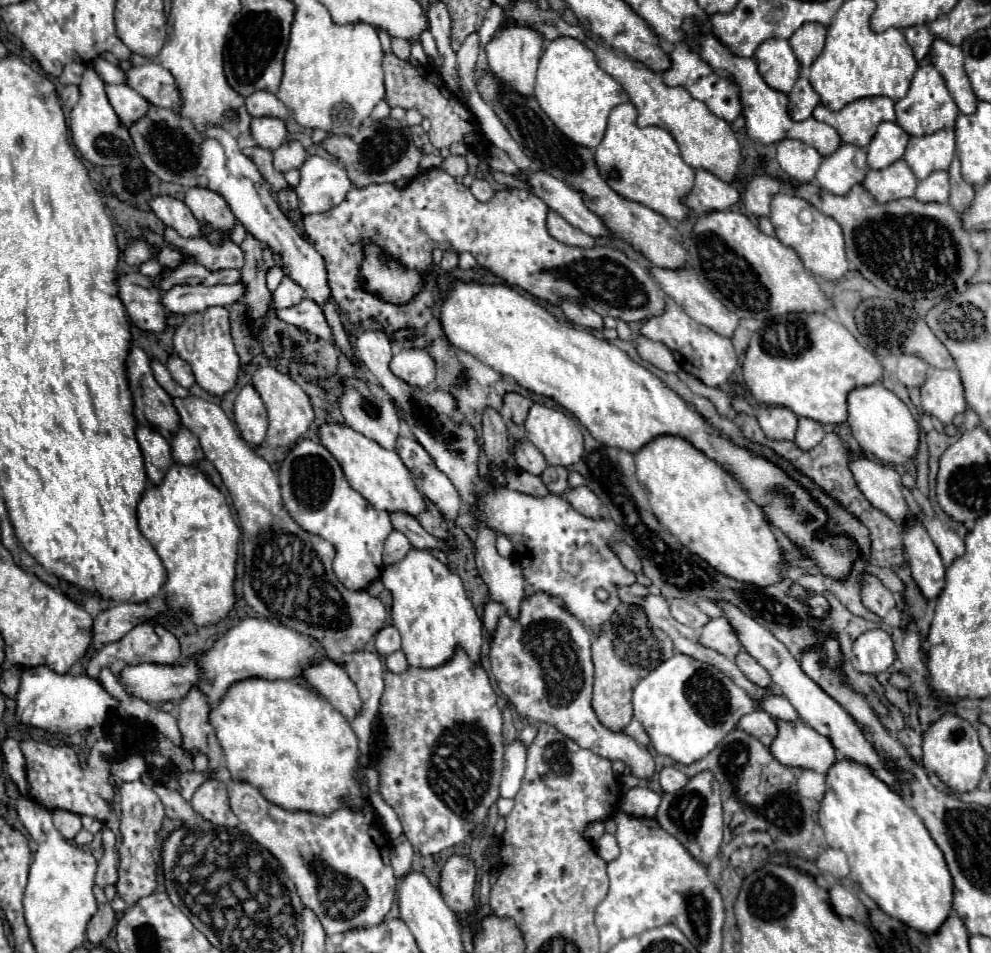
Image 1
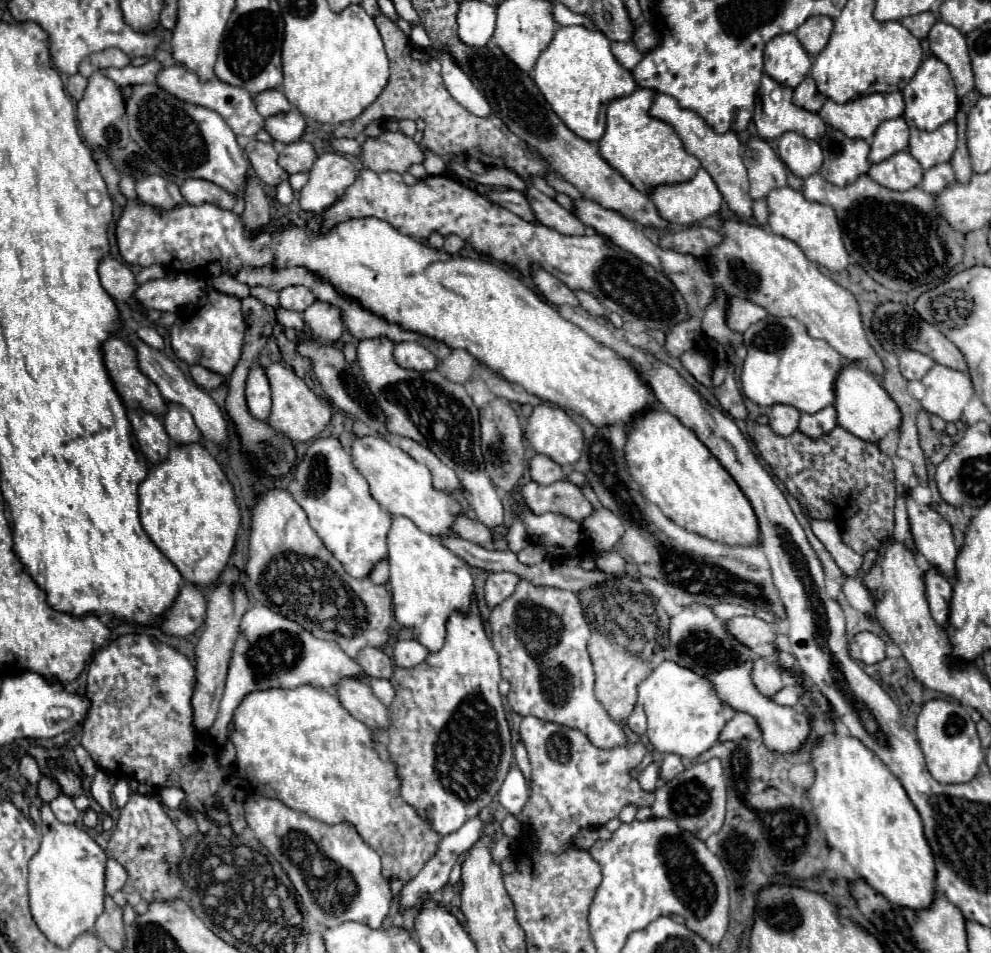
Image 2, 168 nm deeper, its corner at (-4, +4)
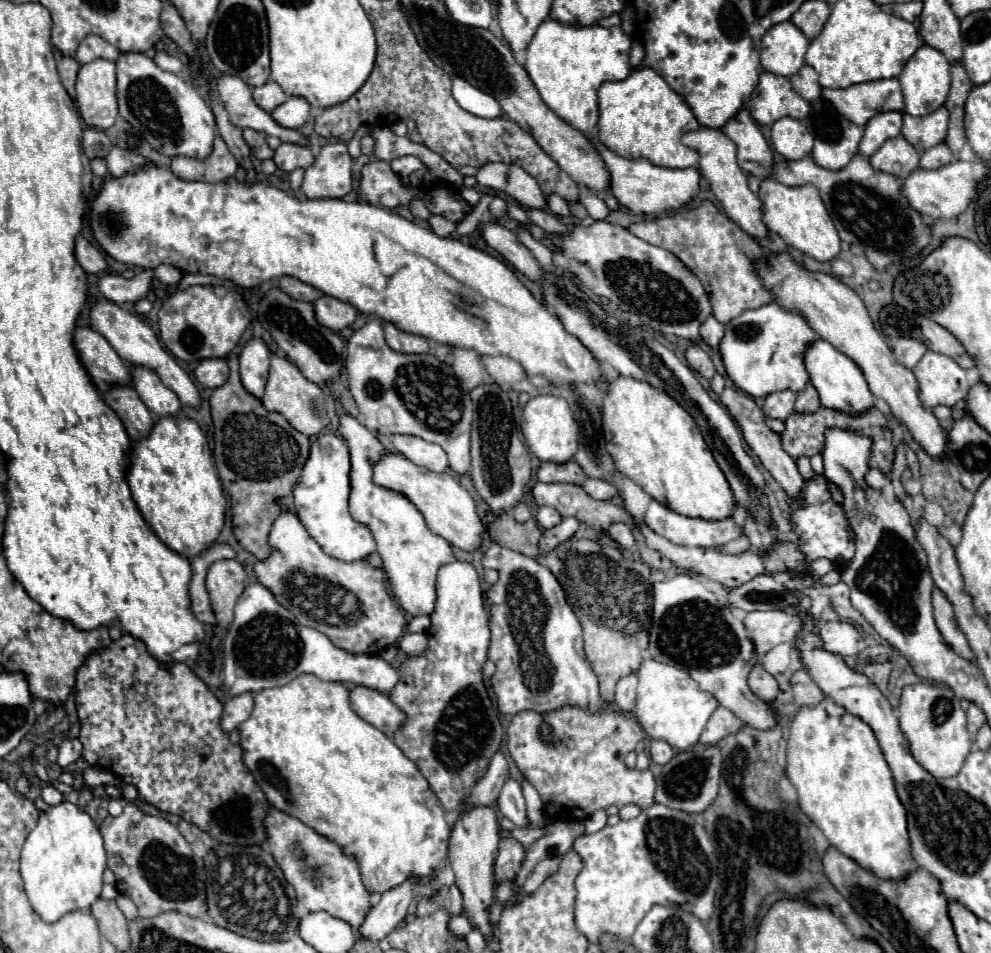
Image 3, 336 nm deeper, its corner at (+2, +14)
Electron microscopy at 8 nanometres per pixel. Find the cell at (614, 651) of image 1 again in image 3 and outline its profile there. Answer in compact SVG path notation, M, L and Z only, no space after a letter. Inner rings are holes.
M510 514L500 516L500 520L494 518L494 522L490 526L492 540L500 540L500 544L504 544L506 548L512 548L512 550L516 550L520 554L526 554L526 556L538 560L542 566L550 568L550 572L556 576L556 580L560 582L560 586L566 592L568 604L572 606L574 614L578 616L578 620L580 620L580 624L584 628L584 648L586 648L586 656L588 656L588 660L592 664L592 670L598 676L600 696L606 702L612 702L614 700L616 680L620 676L626 676L628 672L638 670L640 664L642 664L642 650L648 648L648 624L650 624L650 614L652 614L650 566L644 564L644 562L626 560L622 556L622 552L618 548L614 548L614 546L602 546L602 544L598 544L594 540L576 540L576 538L556 546L548 554L540 554L538 540L540 540L542 532L544 530L536 524L534 518L520 524Z

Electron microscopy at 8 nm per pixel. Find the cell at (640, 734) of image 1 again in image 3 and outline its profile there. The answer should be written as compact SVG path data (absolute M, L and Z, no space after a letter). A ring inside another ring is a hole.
M636 672L626 674L618 680L616 684L616 704L620 710L632 710L636 704L636 684L638 684L638 676Z

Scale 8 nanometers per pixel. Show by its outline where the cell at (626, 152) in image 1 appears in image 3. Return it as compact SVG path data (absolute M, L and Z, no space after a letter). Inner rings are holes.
M638 68L626 80L604 82L598 88L598 104L598 136L612 152L624 158L648 158L652 164L664 168L698 166L698 152L684 146L680 138L702 126L684 96L674 92L654 68Z

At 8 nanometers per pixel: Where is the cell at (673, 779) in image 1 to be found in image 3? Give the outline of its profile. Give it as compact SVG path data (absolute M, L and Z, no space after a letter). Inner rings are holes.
M650 740L650 760L654 764L662 764L664 766L668 760L672 760L672 756L674 756L674 750L672 750L672 746L668 742Z

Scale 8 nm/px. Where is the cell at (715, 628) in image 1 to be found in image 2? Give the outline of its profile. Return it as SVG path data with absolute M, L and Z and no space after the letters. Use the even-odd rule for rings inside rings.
M736 616L726 622L726 630L740 644L750 648L756 656L772 656L776 652L776 638L770 626L756 616Z

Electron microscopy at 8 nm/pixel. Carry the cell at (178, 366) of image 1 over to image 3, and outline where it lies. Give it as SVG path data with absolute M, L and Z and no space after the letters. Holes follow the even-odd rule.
M212 358L212 360L202 360L196 370L196 380L204 386L204 388L220 388L226 384L228 380L228 374L230 374L230 368L228 368L228 362L224 358Z

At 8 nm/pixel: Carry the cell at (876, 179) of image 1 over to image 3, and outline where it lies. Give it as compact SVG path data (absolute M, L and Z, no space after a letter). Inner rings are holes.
M904 136L890 138L882 144L882 148L870 156L870 162L874 168L880 168L882 172L888 172L896 178L908 176L912 168L918 168L920 152L904 140Z

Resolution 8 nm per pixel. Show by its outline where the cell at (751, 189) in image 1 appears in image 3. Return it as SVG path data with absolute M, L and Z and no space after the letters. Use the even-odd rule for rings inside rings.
M746 106L740 108L740 112L730 118L720 130L736 144L736 158L742 170L754 174L756 178L770 176L772 150Z

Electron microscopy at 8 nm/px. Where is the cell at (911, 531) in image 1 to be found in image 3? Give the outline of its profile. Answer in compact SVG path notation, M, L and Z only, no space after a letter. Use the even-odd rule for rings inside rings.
M934 590L932 594L934 598L934 618L936 618L936 626L940 630L940 634L944 636L946 644L964 660L974 662L974 652L968 646L966 636L960 632L954 612L952 612L952 604L948 604L948 600L944 600L944 596L940 596L940 592Z

